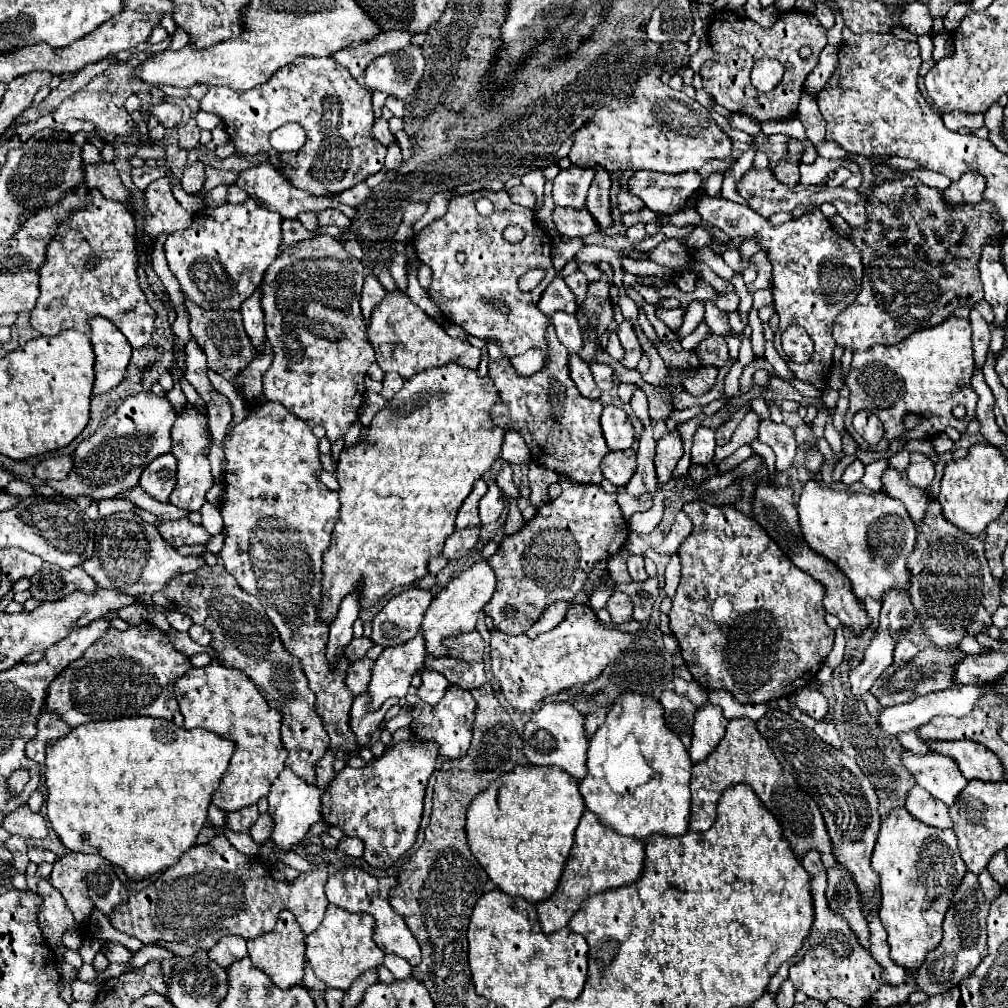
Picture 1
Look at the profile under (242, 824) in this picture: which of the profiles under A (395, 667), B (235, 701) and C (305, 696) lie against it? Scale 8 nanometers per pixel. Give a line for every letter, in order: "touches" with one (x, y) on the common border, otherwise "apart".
A: apart
B: touches (241, 807)
C: apart

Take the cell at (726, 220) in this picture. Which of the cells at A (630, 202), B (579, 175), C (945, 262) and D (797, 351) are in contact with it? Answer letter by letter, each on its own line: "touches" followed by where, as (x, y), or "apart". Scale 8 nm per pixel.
A: apart
B: apart
C: touches (858, 292)
D: touches (810, 339)

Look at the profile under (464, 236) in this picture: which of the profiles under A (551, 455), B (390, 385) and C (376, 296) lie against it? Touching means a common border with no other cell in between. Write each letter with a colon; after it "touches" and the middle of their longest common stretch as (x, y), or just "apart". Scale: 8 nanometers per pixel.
A: touches (500, 347)
B: apart
C: apart

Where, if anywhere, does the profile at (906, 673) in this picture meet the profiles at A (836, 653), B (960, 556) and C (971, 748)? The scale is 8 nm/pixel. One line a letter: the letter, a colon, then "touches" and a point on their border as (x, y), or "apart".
A: apart
B: touches (943, 649)
C: apart

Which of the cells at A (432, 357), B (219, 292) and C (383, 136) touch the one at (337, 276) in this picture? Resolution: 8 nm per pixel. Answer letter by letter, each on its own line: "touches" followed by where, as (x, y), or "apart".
A: touches (370, 342)
B: touches (268, 268)
C: apart

